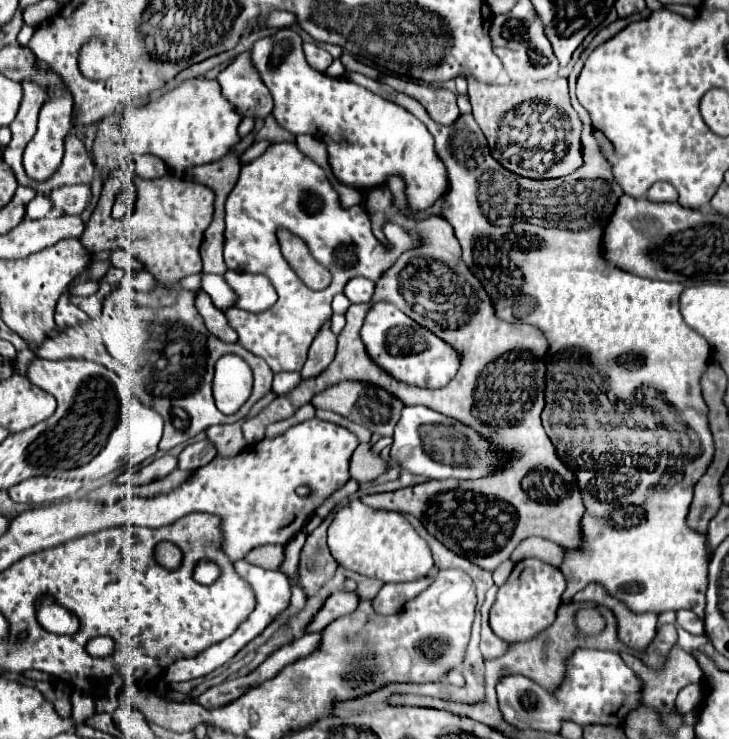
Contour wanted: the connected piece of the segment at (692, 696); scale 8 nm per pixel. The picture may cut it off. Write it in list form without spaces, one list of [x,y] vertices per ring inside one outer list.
[[[686,685],[678,693],[678,697],[676,697],[676,709],[678,709],[678,713],[684,715],[684,713],[696,709],[702,703],[702,697],[704,697],[702,685]]]

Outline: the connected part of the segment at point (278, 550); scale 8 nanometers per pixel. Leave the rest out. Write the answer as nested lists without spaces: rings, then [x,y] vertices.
[[[262,545],[248,551],[244,559],[262,569],[278,569],[278,565],[284,559],[284,551],[282,551],[282,545]]]

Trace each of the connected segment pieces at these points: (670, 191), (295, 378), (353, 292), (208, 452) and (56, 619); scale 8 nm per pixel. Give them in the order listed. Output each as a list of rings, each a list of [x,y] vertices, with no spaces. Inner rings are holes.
[[[654,183],[648,189],[646,199],[658,201],[658,203],[666,203],[666,201],[676,201],[678,199],[678,193],[676,193],[676,189],[670,183]]]
[[[276,373],[274,375],[274,385],[272,385],[272,391],[276,395],[286,395],[290,393],[292,389],[296,389],[300,385],[302,377],[300,373]]]
[[[356,277],[352,279],[346,289],[344,289],[344,295],[352,301],[352,303],[368,303],[372,299],[372,293],[374,293],[374,283],[372,281],[366,281],[364,277]]]
[[[204,439],[204,441],[184,447],[184,451],[178,455],[178,467],[184,471],[194,471],[194,469],[200,469],[206,463],[210,463],[210,459],[214,459],[214,457],[216,457],[214,445],[208,439]]]
[[[42,595],[38,599],[36,608],[36,616],[40,625],[56,635],[72,635],[80,629],[78,617],[72,615],[68,609],[54,605],[54,599],[48,595]]]

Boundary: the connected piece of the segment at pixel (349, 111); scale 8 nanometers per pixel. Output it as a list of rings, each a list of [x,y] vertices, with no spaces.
[[[292,29],[258,39],[250,53],[260,79],[274,97],[274,119],[294,135],[310,133],[324,141],[334,177],[342,185],[368,191],[398,175],[404,181],[410,211],[424,211],[448,193],[446,165],[434,151],[432,135],[412,113],[348,79],[332,79],[312,69],[304,59],[302,39]]]

